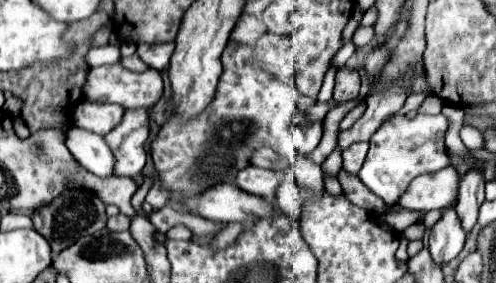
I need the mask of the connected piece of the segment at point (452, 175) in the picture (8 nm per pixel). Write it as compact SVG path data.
M445 167L437 173L415 177L399 199L399 205L413 211L443 209L457 203L457 195L459 173L455 167Z

